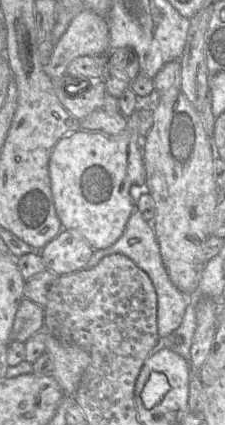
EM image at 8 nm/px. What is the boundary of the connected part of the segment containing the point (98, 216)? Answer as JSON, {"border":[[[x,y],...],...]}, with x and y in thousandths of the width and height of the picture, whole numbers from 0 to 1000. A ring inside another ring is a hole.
{"border":[[[560,301],[524,318],[351,306],[280,320],[236,351],[218,409],[244,494],[280,539],[369,558],[418,588],[502,576],[604,494],[604,461],[644,447],[636,327]]]}

